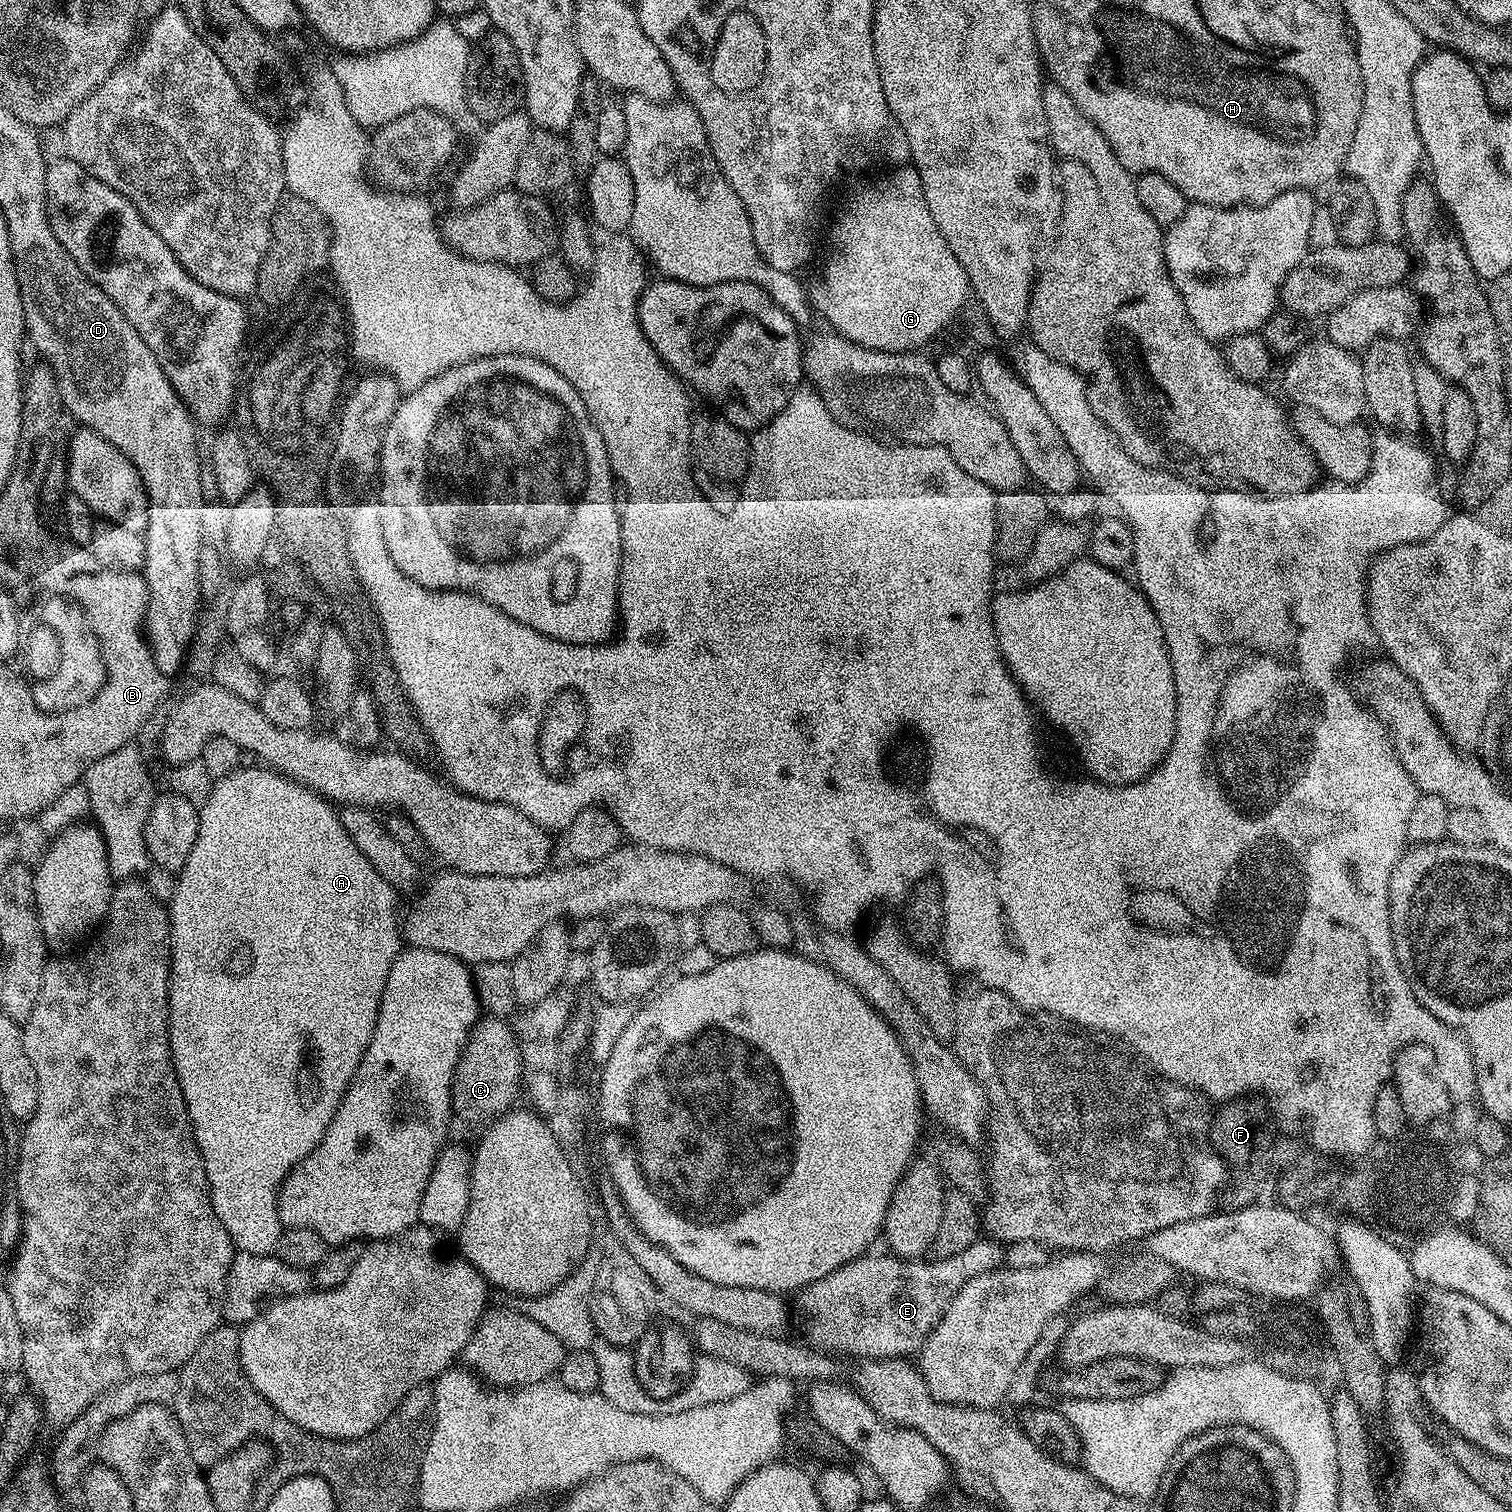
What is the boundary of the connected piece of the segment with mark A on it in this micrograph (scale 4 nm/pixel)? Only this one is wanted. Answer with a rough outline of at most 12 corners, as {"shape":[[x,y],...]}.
{"shape":[[213,783],[167,905],[214,1214],[275,1253],[402,951],[325,797]]}

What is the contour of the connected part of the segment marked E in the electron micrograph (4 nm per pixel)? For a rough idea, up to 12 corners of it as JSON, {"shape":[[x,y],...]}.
{"shape":[[991,1238],[945,1260],[865,1254],[790,1300],[809,1348],[908,1358]]}

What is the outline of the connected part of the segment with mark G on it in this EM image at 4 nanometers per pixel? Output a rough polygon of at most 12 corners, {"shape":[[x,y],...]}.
{"shape":[[915,168],[844,204],[808,288],[879,352],[959,317],[966,270]]}

